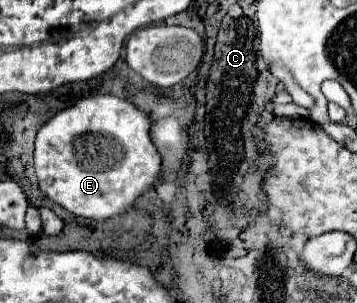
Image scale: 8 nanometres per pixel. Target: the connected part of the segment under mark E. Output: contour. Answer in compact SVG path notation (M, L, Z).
M111 94L83 98L75 106L61 110L47 124L43 124L35 138L33 162L43 194L71 214L91 220L107 220L111 216L123 214L129 206L133 206L135 198L157 180L161 170L161 158L149 138L147 114L137 110L129 100L121 100Z

